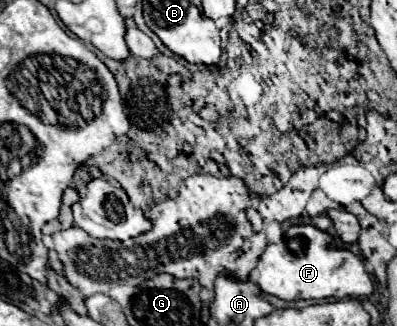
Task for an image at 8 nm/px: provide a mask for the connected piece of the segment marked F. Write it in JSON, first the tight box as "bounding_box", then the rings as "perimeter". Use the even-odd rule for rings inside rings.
{"bounding_box":[255,224,373,300],"perimeter":[[[313,224],[291,226],[281,242],[267,244],[257,264],[255,282],[265,294],[275,294],[283,300],[369,296],[373,292],[373,278],[367,274],[361,256],[349,248],[331,246],[331,242],[333,238]]]}

